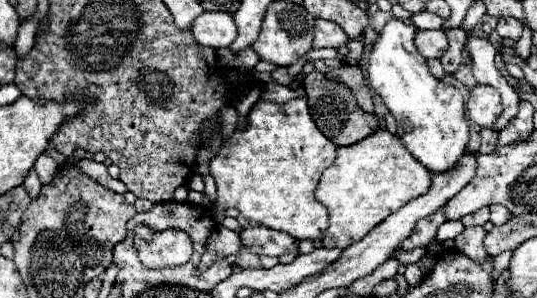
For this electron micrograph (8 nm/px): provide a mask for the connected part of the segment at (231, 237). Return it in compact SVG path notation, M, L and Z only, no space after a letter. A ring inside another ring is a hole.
M223 225L215 226L217 229L210 235L207 249L201 257L198 265L199 270L203 271L210 267L217 256L229 256L239 253L242 248L240 236L234 231L225 229Z

